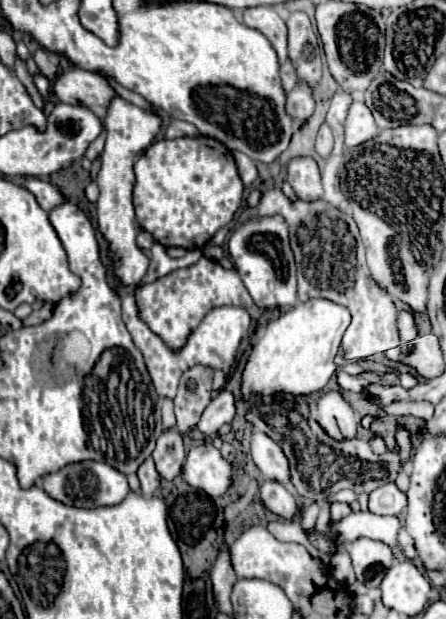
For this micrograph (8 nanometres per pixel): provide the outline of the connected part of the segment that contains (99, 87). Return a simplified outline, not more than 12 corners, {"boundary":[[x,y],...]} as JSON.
{"boundary":[[88,70],[60,72],[52,82],[58,102],[84,104],[100,118],[116,94]]}

